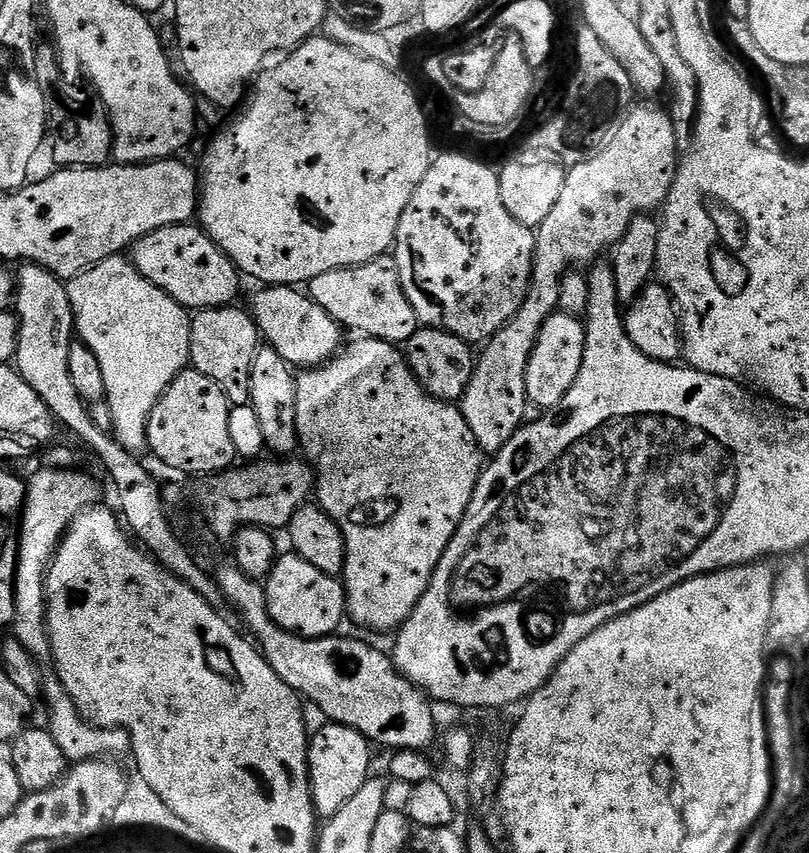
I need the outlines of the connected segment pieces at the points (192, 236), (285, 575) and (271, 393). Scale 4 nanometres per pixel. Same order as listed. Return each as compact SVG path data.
M192 222L166 226L146 234L132 245L130 259L147 280L189 310L231 305L242 281L231 258L204 233L203 228Z
M288 550L286 554L277 555L266 583L266 606L270 618L278 626L294 634L304 636L307 640L331 636L341 631L340 623L346 620L346 597L343 583L330 574L322 574L318 566L310 566L306 558Z
M267 346L257 347L254 362L250 366L248 399L254 414L258 414L265 449L280 458L291 457L298 448L296 439L296 378L297 373L292 365L286 362L286 358L282 358L282 354L278 354L278 350Z

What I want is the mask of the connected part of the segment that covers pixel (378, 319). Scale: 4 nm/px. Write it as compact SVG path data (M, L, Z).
M388 254L359 264L356 268L339 268L318 274L318 278L307 285L306 292L315 304L326 310L326 314L333 316L337 324L345 329L353 328L364 338L404 346L418 327L414 306L410 306L402 290L395 259Z

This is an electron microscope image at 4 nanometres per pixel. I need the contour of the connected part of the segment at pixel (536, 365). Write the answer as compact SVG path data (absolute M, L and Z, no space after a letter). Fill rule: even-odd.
M557 310L546 318L536 345L530 354L530 362L526 366L526 394L529 405L540 407L540 410L550 410L562 398L566 398L566 390L574 386L574 378L578 378L578 370L582 370L584 357L584 322L581 317L570 312Z

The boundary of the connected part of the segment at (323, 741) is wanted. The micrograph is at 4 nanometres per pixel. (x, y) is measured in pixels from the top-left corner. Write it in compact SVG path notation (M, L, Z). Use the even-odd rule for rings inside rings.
M331 722L311 733L308 741L308 777L312 787L312 804L316 815L327 818L338 814L358 789L370 779L373 745L358 730Z

